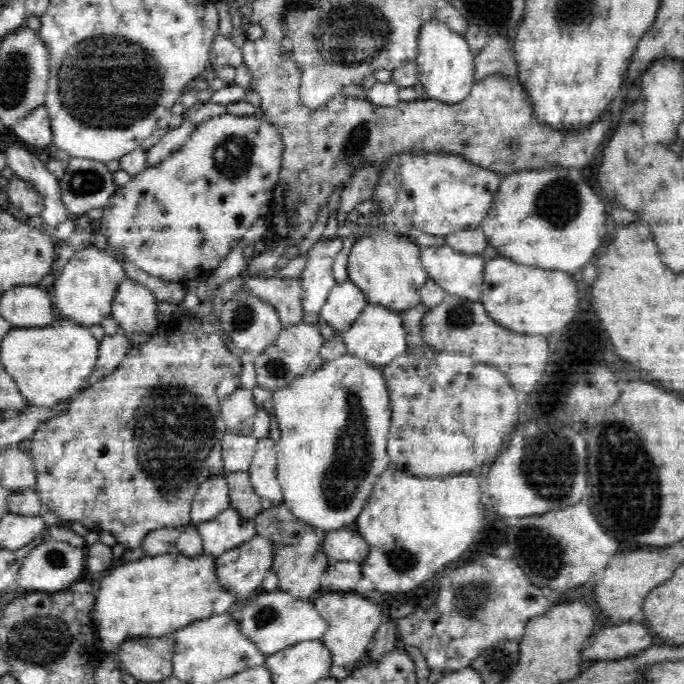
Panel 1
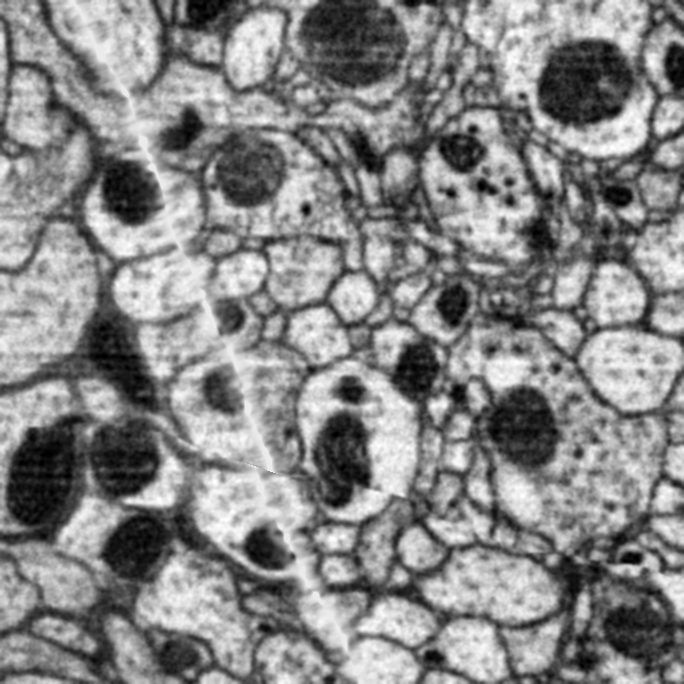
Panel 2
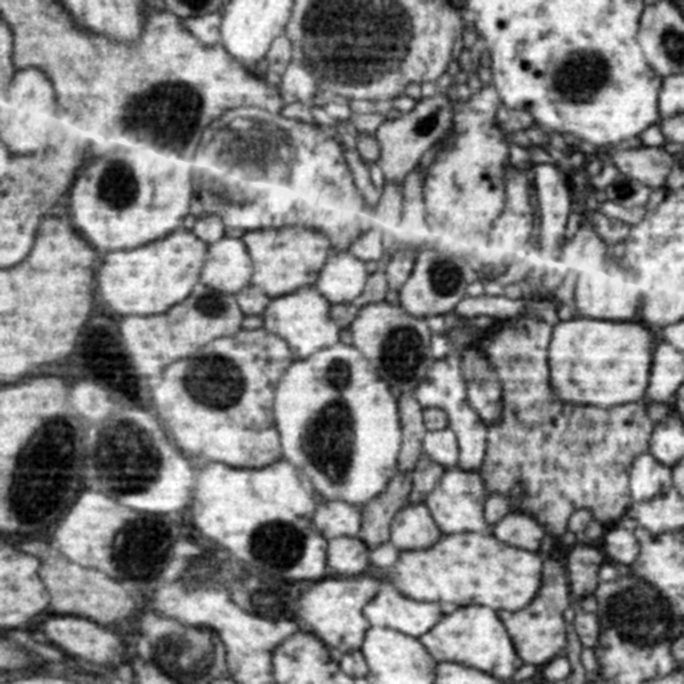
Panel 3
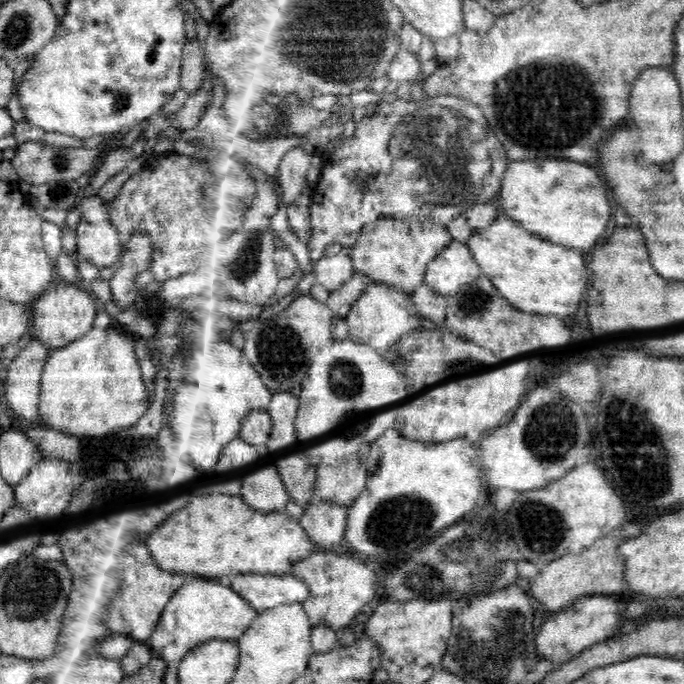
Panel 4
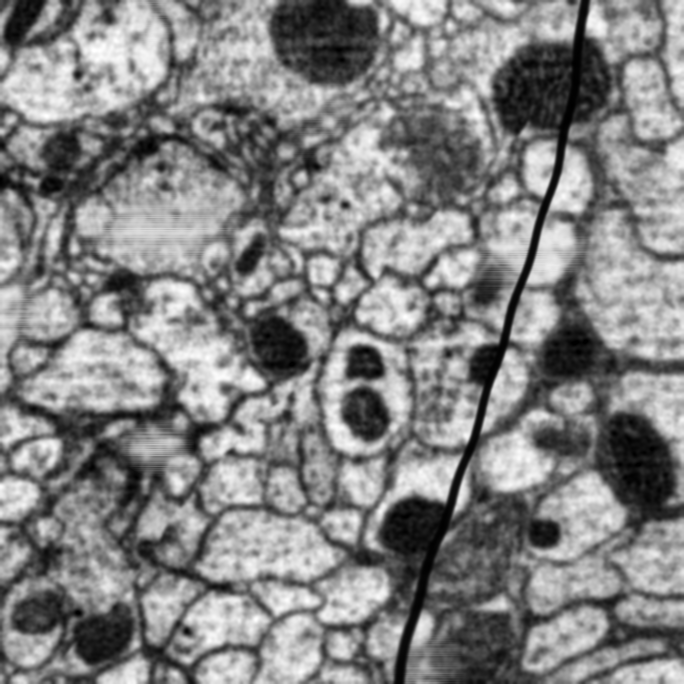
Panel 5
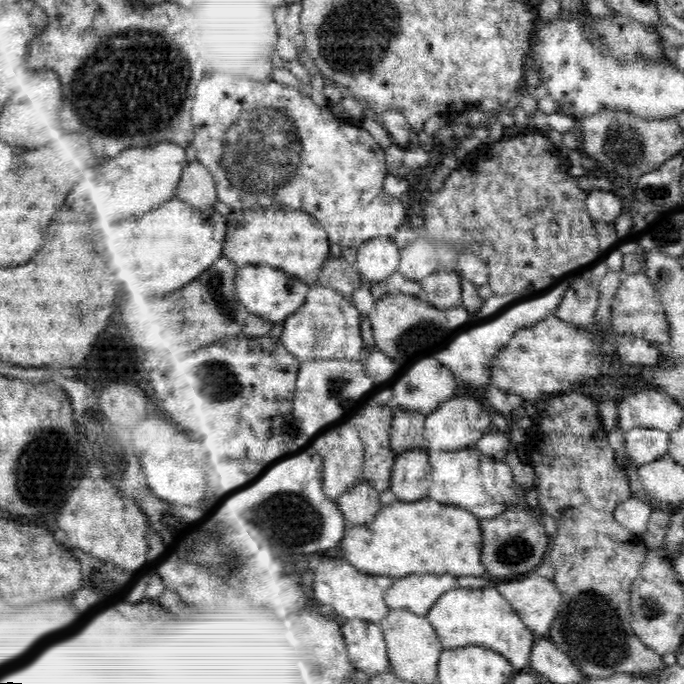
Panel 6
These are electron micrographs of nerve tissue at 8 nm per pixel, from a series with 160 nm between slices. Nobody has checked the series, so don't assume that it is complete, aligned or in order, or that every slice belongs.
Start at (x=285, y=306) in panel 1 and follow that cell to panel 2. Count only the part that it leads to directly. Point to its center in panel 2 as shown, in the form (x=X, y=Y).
(x=405, y=293)

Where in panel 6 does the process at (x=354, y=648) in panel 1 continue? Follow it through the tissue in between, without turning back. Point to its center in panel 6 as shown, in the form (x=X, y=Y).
(x=351, y=594)

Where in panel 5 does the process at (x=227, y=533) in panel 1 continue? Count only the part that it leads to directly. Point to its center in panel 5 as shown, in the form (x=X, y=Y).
(x=235, y=482)

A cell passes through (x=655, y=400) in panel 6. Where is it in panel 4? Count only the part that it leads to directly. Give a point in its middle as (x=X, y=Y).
(x=17, y=454)

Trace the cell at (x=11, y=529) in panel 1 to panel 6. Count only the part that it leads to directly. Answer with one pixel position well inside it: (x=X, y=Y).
(x=664, y=480)

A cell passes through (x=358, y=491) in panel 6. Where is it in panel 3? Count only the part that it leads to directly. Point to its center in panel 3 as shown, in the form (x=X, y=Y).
(x=346, y=555)

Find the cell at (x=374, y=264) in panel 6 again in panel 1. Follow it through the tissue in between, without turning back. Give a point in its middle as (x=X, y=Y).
(x=346, y=302)

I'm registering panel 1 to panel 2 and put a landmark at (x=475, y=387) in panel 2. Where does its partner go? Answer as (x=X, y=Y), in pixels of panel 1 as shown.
(x=218, y=381)

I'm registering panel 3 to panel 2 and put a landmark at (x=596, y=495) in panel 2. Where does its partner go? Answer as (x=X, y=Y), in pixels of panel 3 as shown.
(x=581, y=488)

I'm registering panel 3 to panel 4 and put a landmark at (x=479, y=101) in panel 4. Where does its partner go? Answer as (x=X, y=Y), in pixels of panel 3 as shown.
(x=213, y=99)

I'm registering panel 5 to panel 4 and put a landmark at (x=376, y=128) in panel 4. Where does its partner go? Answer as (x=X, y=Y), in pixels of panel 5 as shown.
(x=371, y=136)

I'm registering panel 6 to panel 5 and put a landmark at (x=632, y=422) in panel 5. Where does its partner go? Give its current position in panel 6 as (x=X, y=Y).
(x=54, y=434)

